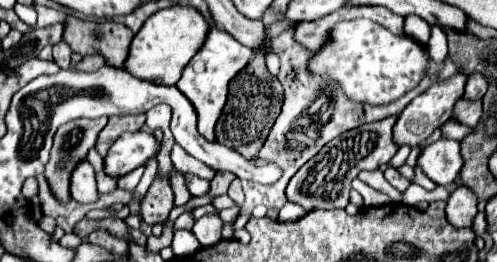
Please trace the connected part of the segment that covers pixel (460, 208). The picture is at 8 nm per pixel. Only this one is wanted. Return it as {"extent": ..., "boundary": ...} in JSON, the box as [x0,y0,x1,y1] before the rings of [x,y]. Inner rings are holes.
{"extent":[447,187,477,227],"boundary":[[[457,187],[447,201],[447,221],[453,227],[473,227],[477,215],[477,197],[467,187]]]}

